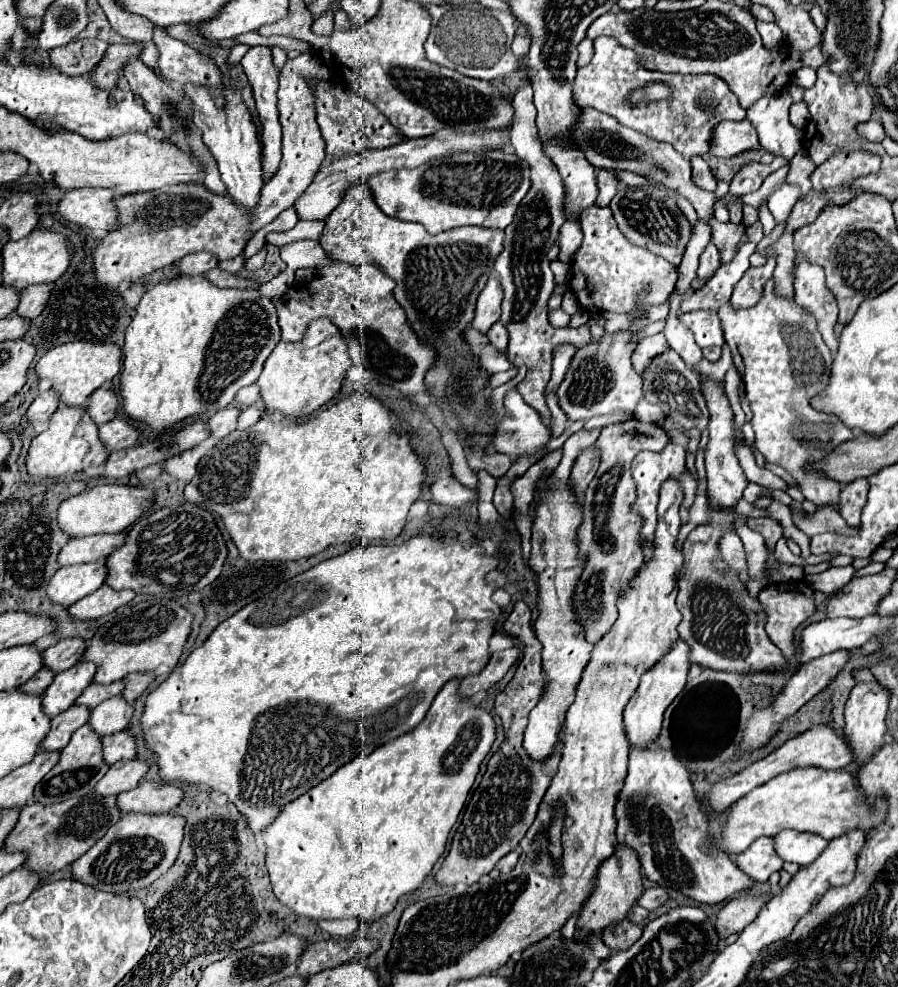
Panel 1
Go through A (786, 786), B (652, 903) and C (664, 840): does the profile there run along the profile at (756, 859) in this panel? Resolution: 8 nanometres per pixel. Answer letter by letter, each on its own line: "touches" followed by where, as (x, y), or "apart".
A: touches (752, 842)
B: apart
C: touches (742, 870)

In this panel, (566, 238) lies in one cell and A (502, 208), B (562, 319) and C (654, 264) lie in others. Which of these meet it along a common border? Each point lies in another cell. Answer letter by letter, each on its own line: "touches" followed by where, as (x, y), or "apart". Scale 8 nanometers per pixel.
A: apart
B: apart
C: touches (580, 240)

